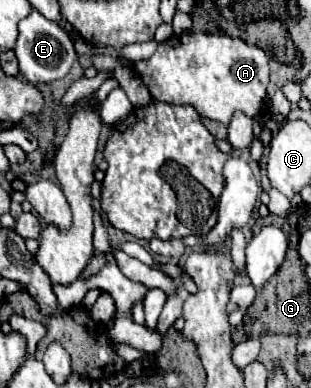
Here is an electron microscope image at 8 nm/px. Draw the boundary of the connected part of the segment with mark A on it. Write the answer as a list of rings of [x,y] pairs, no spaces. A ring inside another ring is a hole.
[[[181,33],[173,35],[171,39],[159,43],[157,51],[145,61],[129,61],[135,67],[141,81],[151,91],[153,99],[171,103],[171,105],[191,105],[195,111],[207,119],[215,119],[219,123],[229,123],[235,111],[245,113],[247,117],[255,119],[263,105],[265,105],[265,89],[269,85],[269,57],[263,49],[255,45],[247,45],[241,39],[233,39],[229,35],[207,35],[207,33]]]

